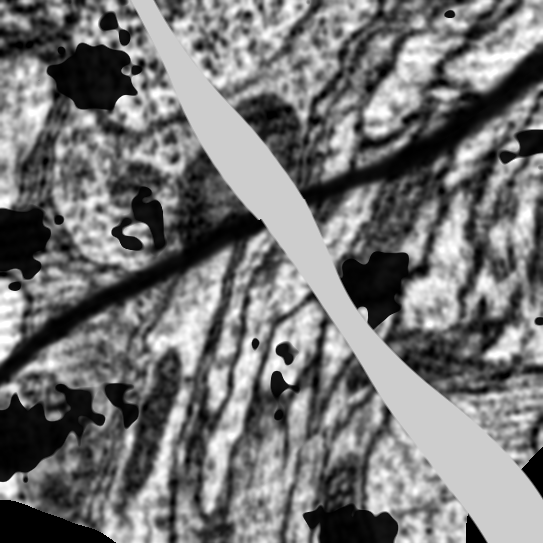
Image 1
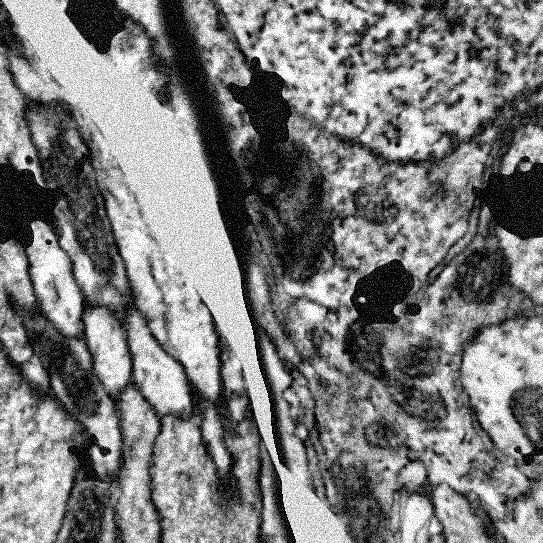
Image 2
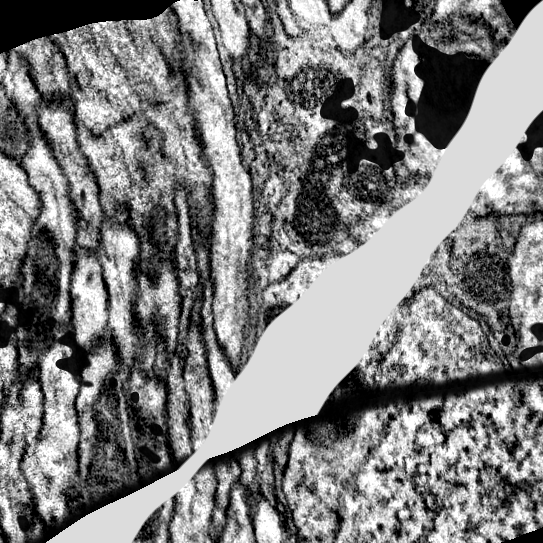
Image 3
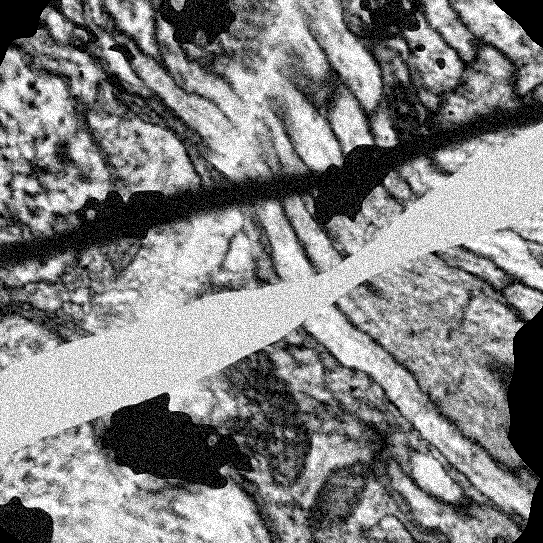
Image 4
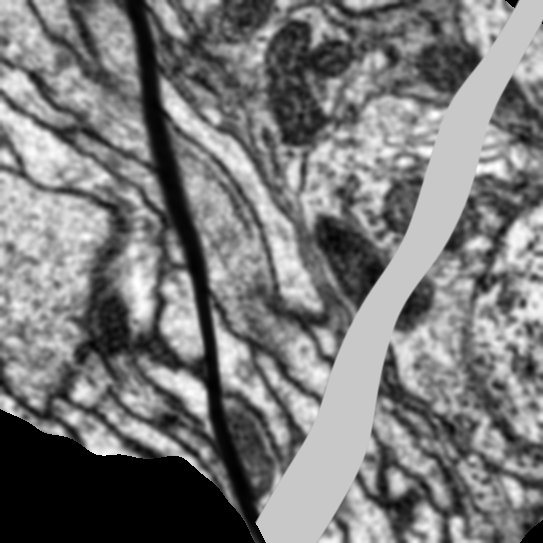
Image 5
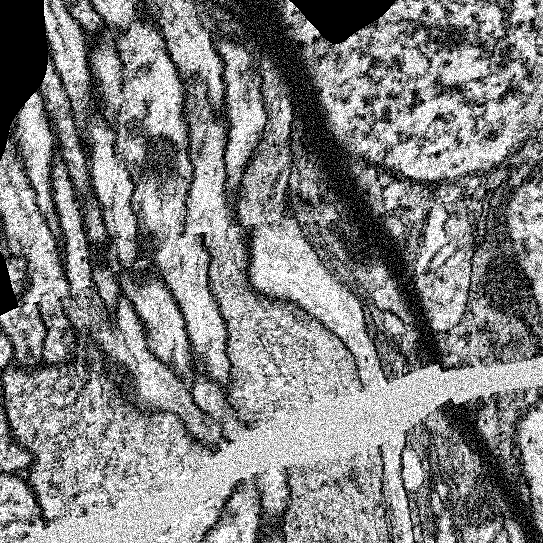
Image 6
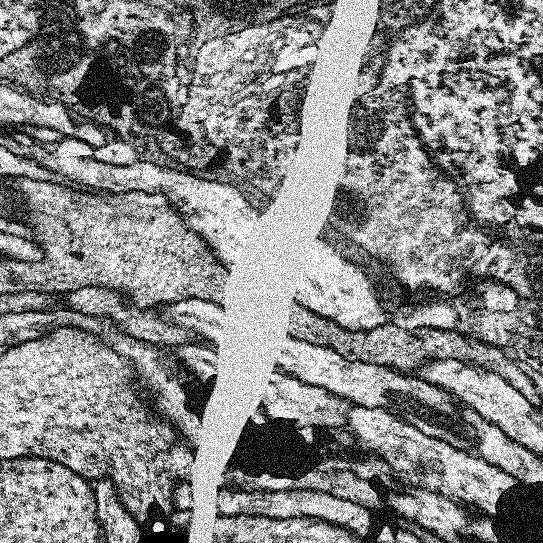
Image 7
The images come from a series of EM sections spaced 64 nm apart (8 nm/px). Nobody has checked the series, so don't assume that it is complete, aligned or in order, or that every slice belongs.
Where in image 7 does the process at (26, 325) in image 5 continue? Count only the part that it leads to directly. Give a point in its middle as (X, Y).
(79, 404)

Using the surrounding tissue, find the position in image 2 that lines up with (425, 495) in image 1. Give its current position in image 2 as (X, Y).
(4, 493)

